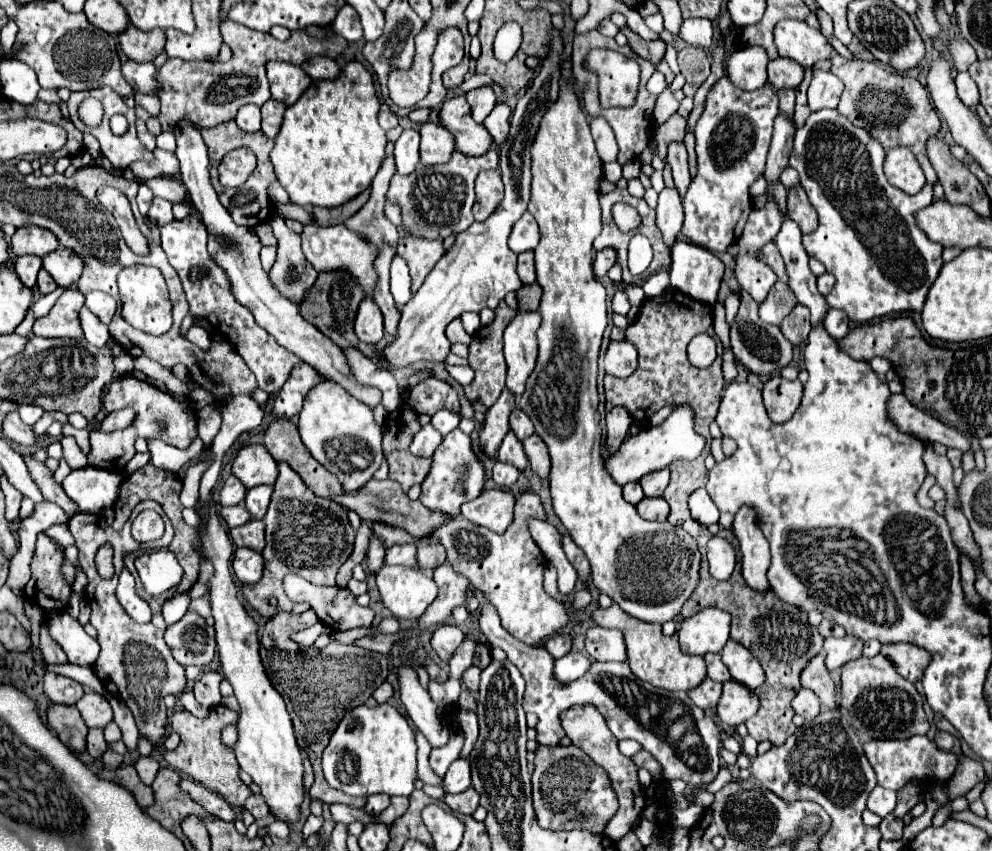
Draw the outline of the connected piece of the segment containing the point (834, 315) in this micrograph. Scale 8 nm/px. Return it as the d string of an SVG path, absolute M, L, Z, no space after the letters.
M831 308L831 310L827 312L827 316L825 316L825 320L823 320L823 326L825 326L825 330L827 330L835 340L841 340L841 338L847 336L847 332L849 332L849 320L847 320L845 312L835 310L835 308Z

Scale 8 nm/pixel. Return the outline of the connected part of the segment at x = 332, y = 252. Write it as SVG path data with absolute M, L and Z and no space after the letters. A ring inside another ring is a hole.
M335 224L335 226L329 226L329 228L305 226L305 230L301 234L301 240L303 240L303 254L313 264L313 268L317 272L347 270L353 276L353 280L361 286L365 296L373 298L375 284L379 280L377 270L375 270L375 258L379 256L379 248L375 244L371 244L365 236L349 230L345 224ZM315 240L319 242L317 248L315 248Z

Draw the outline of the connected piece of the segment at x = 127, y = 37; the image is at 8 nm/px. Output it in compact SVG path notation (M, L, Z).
M129 24L125 32L119 34L119 44L129 60L151 62L165 48L165 34L161 28L155 28L153 32L141 32Z

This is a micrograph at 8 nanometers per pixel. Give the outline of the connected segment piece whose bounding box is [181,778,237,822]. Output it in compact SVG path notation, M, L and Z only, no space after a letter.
M183 778L181 780L181 790L185 790L193 800L197 800L209 814L225 820L225 822L233 822L237 818L237 812L233 810L231 804L225 802L223 796L207 790L203 784L191 780L191 778Z

